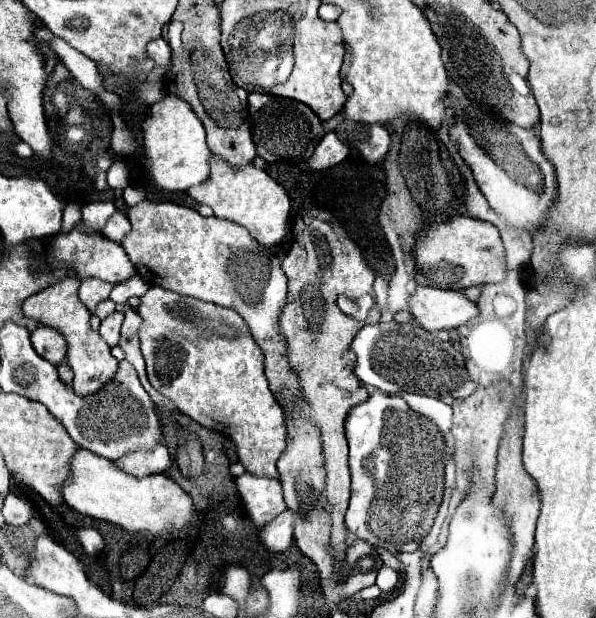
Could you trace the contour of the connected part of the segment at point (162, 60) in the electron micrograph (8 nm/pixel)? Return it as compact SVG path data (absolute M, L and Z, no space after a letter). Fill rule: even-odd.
M157 39L147 45L147 55L155 61L157 67L163 67L171 61L171 47L167 45L165 39Z

